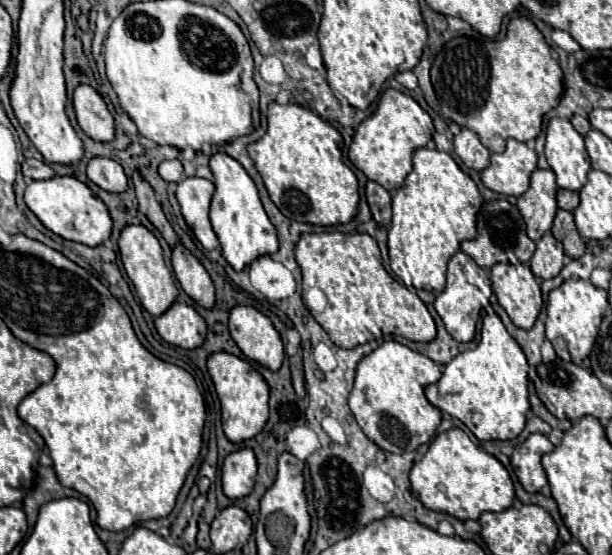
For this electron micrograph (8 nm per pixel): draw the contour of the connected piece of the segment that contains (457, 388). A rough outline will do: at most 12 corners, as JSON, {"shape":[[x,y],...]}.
{"shape":[[497,315],[425,389],[479,441],[515,439],[529,365]]}

